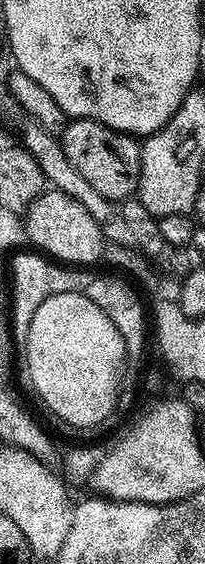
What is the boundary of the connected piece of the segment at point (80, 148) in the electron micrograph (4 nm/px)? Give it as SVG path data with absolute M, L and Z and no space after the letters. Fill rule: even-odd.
M90 118L66 121L65 131L59 135L65 158L79 172L99 196L114 204L124 203L134 197L137 175L141 164L141 142L132 134L121 134Z

